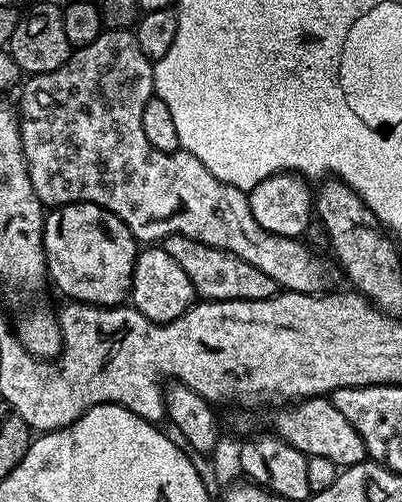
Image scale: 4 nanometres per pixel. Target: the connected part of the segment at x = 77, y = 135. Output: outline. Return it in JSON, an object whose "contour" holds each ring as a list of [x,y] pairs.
{"contour":[[[132,29],[105,30],[95,40],[91,40],[91,44],[76,47],[70,53],[68,62],[64,62],[59,68],[55,68],[46,74],[34,74],[28,81],[29,83],[25,87],[23,87],[24,85],[20,87],[20,90],[22,89],[21,102],[19,101],[21,139],[27,160],[27,172],[31,176],[31,188],[35,188],[35,196],[39,196],[42,206],[56,208],[76,202],[90,202],[103,207],[104,210],[111,211],[115,216],[119,216],[119,220],[123,220],[123,224],[127,224],[127,228],[132,232],[138,243],[157,244],[173,234],[187,236],[191,240],[199,240],[208,246],[231,252],[235,256],[239,256],[239,260],[247,260],[247,264],[259,268],[259,272],[267,272],[267,276],[271,276],[271,280],[275,280],[275,284],[282,291],[294,294],[319,294],[330,289],[329,281],[333,278],[335,266],[328,257],[326,257],[327,259],[320,258],[315,251],[308,250],[301,238],[288,238],[267,232],[267,228],[263,228],[259,224],[259,220],[255,220],[255,216],[251,216],[248,193],[235,188],[231,184],[223,184],[223,180],[211,176],[211,172],[207,172],[207,168],[203,168],[203,164],[199,164],[199,160],[195,160],[195,156],[191,156],[186,150],[173,150],[170,154],[159,152],[153,147],[151,140],[147,140],[147,136],[143,133],[143,108],[147,108],[147,100],[154,97],[153,62],[145,55],[143,48],[139,48],[139,40]]]}

